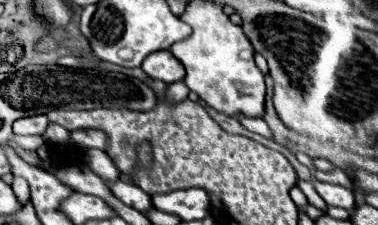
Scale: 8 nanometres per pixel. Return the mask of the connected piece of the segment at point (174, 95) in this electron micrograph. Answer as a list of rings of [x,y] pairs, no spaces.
[[[180,81],[180,83],[172,83],[172,85],[168,85],[168,99],[170,101],[174,101],[174,103],[178,103],[180,99],[186,99],[188,97],[188,89],[186,89],[186,85]]]

